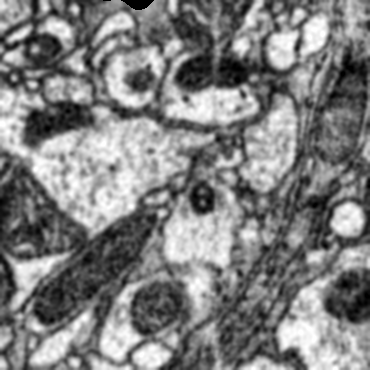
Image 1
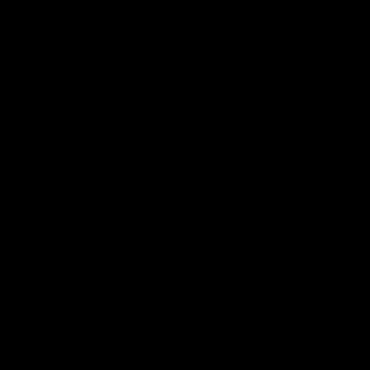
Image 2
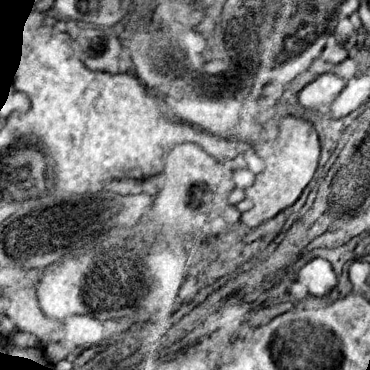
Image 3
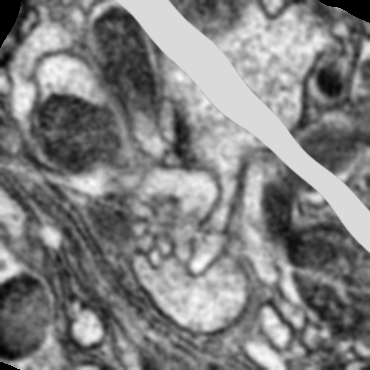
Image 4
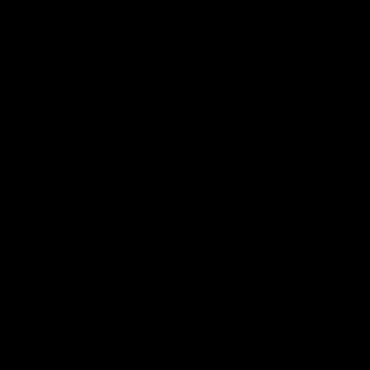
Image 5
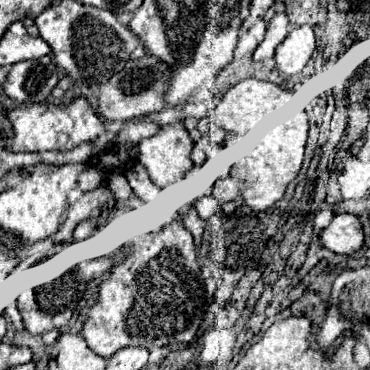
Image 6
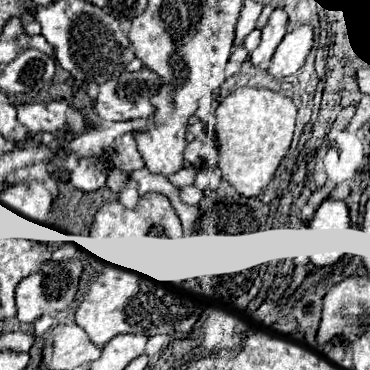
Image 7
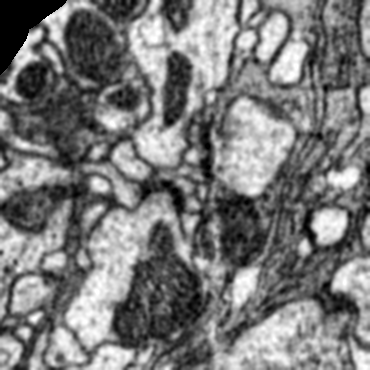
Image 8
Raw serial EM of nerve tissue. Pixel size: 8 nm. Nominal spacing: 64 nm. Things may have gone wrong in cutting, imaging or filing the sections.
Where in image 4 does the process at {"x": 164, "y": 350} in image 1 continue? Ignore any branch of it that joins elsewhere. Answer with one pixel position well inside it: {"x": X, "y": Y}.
{"x": 23, "y": 96}

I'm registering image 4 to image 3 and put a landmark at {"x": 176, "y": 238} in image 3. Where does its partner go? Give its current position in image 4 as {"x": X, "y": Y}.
{"x": 120, "y": 188}

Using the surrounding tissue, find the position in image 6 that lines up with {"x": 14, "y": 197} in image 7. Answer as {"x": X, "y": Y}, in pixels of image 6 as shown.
{"x": 18, "y": 199}

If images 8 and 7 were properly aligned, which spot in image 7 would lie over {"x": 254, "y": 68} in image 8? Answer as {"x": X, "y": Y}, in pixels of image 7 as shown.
{"x": 249, "y": 70}

